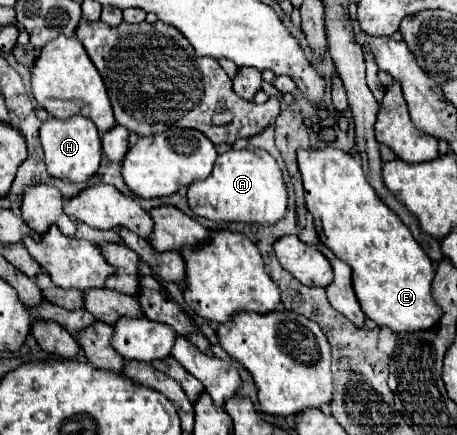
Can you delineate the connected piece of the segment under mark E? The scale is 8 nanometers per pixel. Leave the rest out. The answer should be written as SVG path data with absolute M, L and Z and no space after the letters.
M331 145L310 152L298 152L298 168L302 174L304 190L306 190L306 206L314 216L314 226L322 244L326 244L340 260L344 260L352 268L352 284L356 298L362 306L366 318L374 320L380 328L386 326L396 334L408 334L418 330L430 330L440 322L440 306L432 298L432 280L434 280L434 264L420 248L420 244L412 238L406 224L392 212L384 200L376 194L376 190L368 184L362 164L348 152Z

